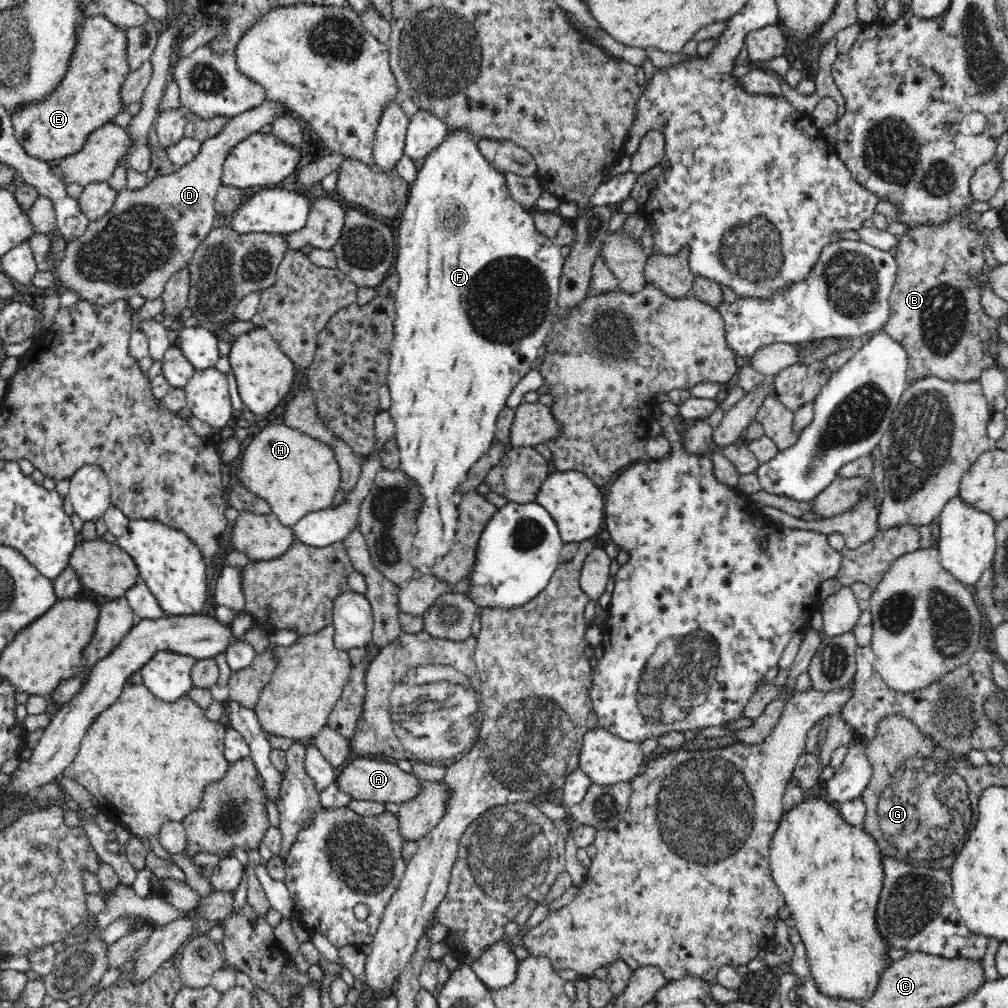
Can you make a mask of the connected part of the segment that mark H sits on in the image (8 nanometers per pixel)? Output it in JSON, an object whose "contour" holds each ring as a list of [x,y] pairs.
{"contour":[[[283,423],[268,425],[258,431],[246,446],[242,460],[236,464],[236,480],[253,496],[266,501],[275,518],[286,527],[295,526],[306,514],[329,508],[341,484],[341,469],[330,445],[320,443],[298,429]]]}

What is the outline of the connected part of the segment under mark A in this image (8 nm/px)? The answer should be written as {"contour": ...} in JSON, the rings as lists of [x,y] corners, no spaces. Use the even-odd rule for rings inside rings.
{"contour":[[[360,756],[342,768],[342,772],[334,778],[334,785],[354,800],[403,803],[418,794],[418,779],[413,773],[403,772],[390,759]]]}

